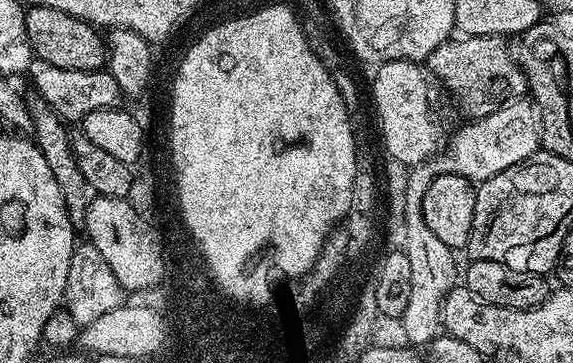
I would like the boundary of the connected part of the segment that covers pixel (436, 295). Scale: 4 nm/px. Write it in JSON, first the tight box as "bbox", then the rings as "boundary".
{"bbox":[400,99,541,347],"boundary":[[[528,99],[514,100],[488,114],[482,119],[467,122],[460,128],[451,141],[431,159],[413,164],[409,170],[404,211],[406,223],[406,241],[402,250],[408,257],[411,266],[411,292],[408,306],[400,317],[406,327],[410,344],[416,347],[428,345],[438,337],[441,330],[442,305],[447,293],[457,286],[460,269],[456,267],[453,248],[445,245],[444,241],[432,229],[428,228],[423,217],[424,194],[435,181],[436,177],[456,173],[473,183],[494,177],[512,165],[520,164],[530,155],[537,154],[541,142],[541,124],[537,107]]]}

